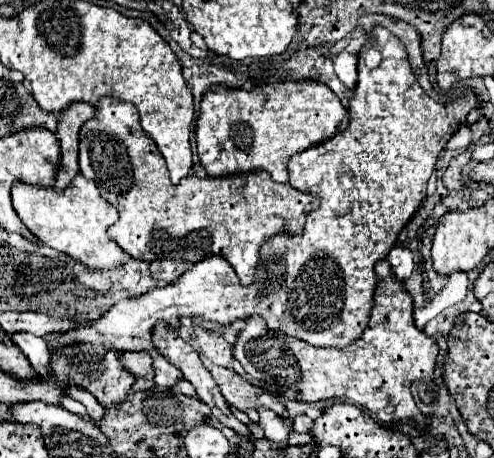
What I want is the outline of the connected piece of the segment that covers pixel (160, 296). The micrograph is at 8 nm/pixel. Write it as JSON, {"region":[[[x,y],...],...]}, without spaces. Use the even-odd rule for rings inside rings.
{"region":[[[377,27],[358,55],[358,81],[355,89],[349,91],[349,127],[343,133],[337,133],[335,137],[311,149],[305,149],[303,153],[297,153],[289,161],[291,187],[303,193],[317,195],[321,199],[319,207],[307,215],[301,237],[291,237],[291,241],[285,243],[269,241],[261,251],[261,271],[255,273],[255,281],[247,287],[239,283],[235,271],[227,261],[211,255],[195,263],[175,283],[149,289],[147,293],[133,299],[123,299],[109,311],[105,311],[101,317],[81,323],[75,329],[69,329],[67,333],[55,333],[47,337],[49,351],[61,353],[63,347],[75,347],[83,343],[101,345],[103,349],[113,349],[117,353],[143,351],[149,353],[153,359],[155,383],[171,387],[181,377],[181,371],[171,363],[161,363],[161,355],[157,353],[157,347],[153,345],[151,337],[157,323],[165,323],[167,327],[177,329],[181,317],[197,317],[227,327],[237,319],[261,315],[271,331],[281,331],[285,335],[303,339],[313,347],[343,349],[345,345],[351,345],[351,341],[361,337],[367,325],[369,311],[373,307],[373,291],[377,285],[377,275],[373,267],[377,261],[387,257],[389,249],[397,239],[397,233],[425,199],[427,181],[435,169],[439,151],[447,145],[451,135],[465,123],[465,115],[473,103],[473,97],[477,95],[471,89],[465,89],[461,97],[453,103],[435,103],[429,95],[425,95],[421,85],[417,83],[407,61],[405,45],[387,29]],[[271,263],[283,263],[281,279],[271,279]]]}

